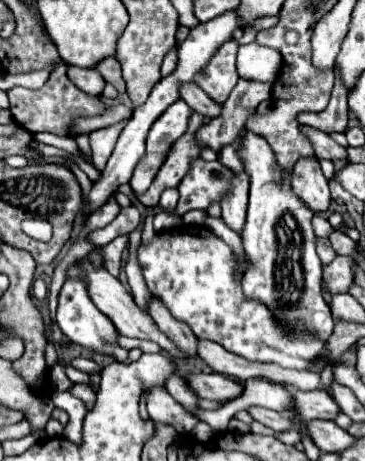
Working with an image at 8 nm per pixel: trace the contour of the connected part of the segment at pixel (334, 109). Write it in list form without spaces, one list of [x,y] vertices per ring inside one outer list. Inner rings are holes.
[[[335,68],[335,88],[331,94],[331,102],[329,106],[319,112],[319,114],[301,114],[299,120],[311,128],[317,128],[321,132],[345,132],[347,130],[347,114],[349,114],[349,106],[347,106],[347,94],[345,88],[341,88],[339,84],[339,70]]]

